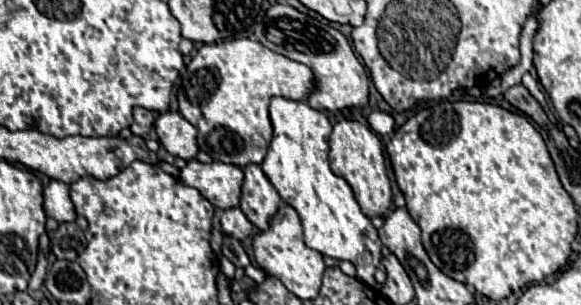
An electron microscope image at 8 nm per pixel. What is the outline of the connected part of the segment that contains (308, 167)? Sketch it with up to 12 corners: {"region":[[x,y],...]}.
{"region":[[273,98],[261,170],[305,244],[375,286],[381,240],[329,166],[327,116]]}

